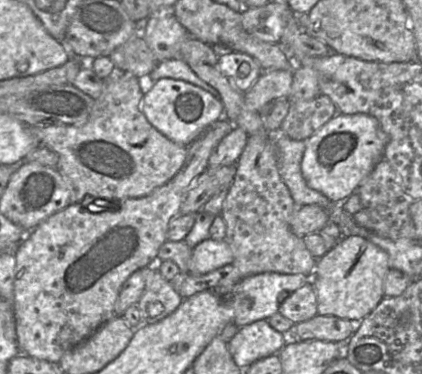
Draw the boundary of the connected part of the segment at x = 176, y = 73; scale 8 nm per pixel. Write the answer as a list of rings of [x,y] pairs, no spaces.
[[[181,57],[159,62],[148,76],[152,82],[161,78],[183,80],[201,87],[220,98],[219,92],[202,80]]]

